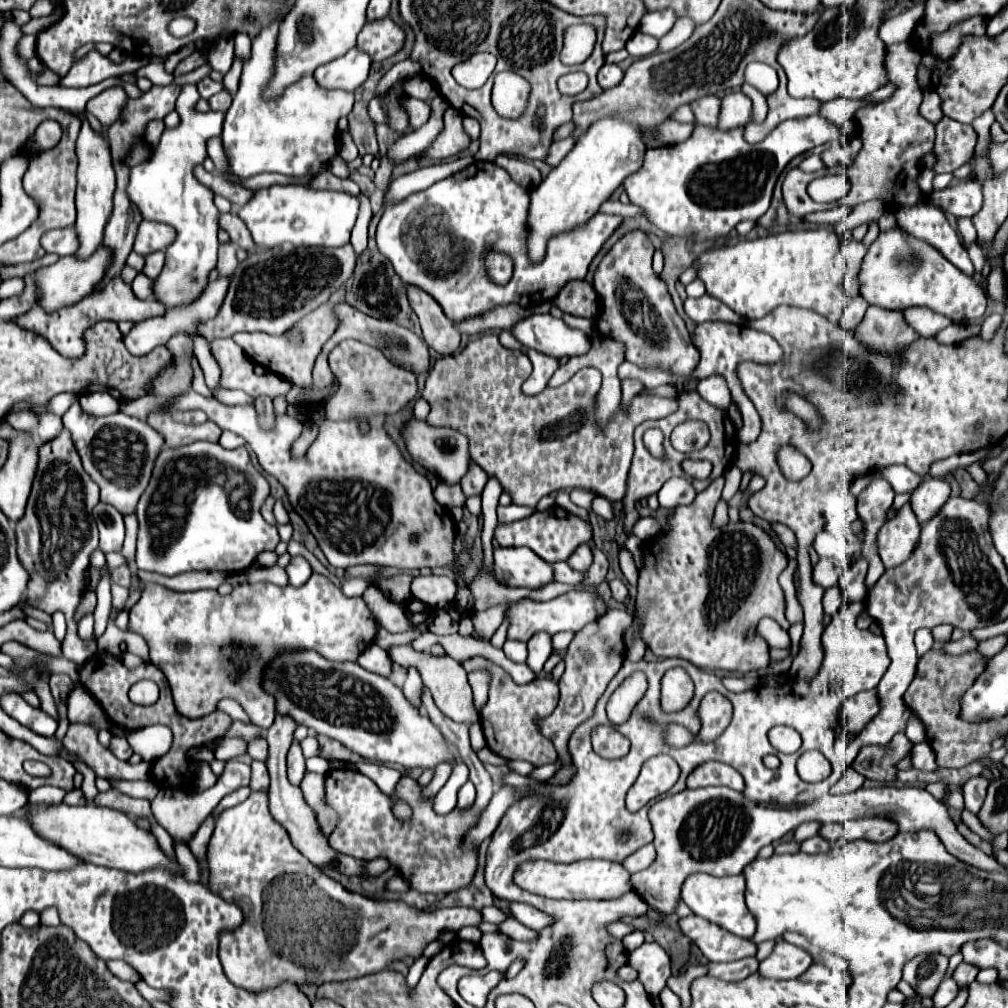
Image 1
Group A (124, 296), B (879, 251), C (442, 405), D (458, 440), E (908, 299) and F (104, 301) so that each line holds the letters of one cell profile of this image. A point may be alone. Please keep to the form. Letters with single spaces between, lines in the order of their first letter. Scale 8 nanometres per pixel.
A F
B E
C
D

